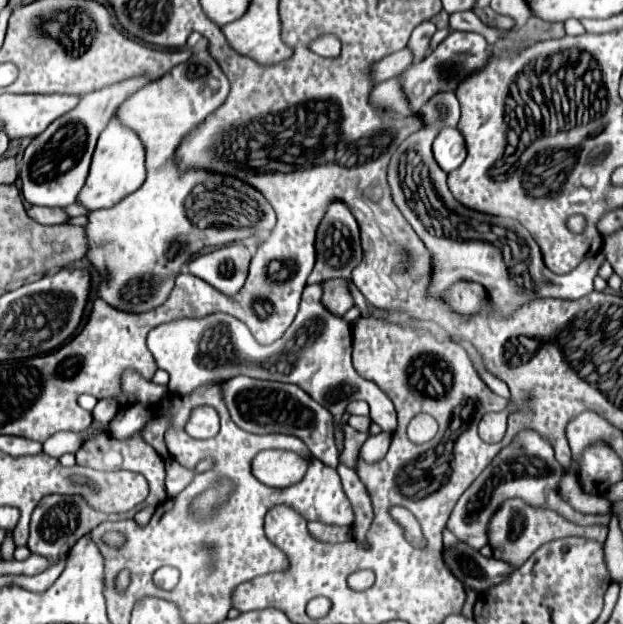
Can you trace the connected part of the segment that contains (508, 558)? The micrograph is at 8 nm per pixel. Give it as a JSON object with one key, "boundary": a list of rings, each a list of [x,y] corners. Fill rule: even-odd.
{"boundary":[[[511,499],[511,503],[505,503],[503,511],[499,511],[495,519],[491,519],[489,545],[495,553],[495,559],[511,563],[513,569],[519,569],[541,545],[553,539],[563,539],[563,537],[585,537],[585,539],[595,539],[599,543],[605,543],[607,527],[579,527],[579,525],[567,523],[553,511],[533,511],[533,507],[519,503],[519,499]]]}

